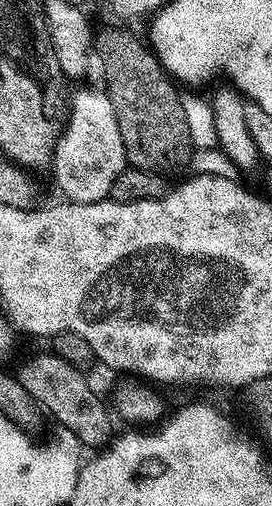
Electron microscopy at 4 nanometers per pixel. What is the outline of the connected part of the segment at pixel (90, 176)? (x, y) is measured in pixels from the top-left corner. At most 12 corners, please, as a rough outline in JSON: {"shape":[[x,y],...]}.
{"shape":[[81,88],[51,169],[66,201],[109,199],[127,167],[109,93]]}

